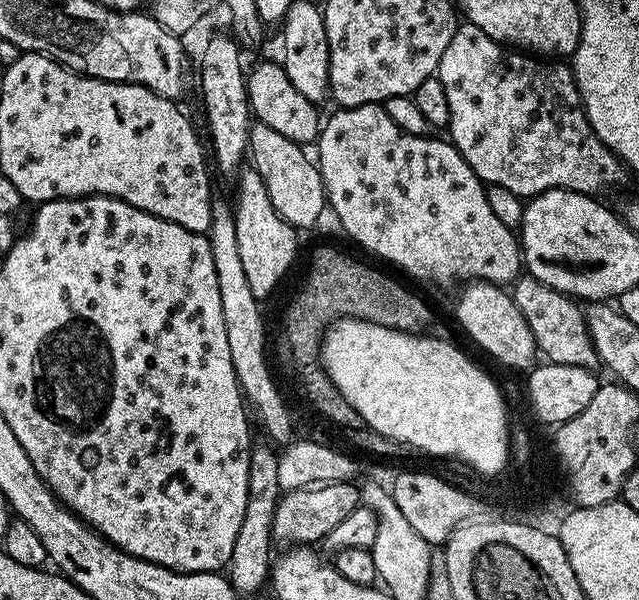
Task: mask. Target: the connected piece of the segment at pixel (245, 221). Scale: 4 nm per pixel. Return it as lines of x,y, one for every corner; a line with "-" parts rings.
254,169
240,170
237,182
239,182
239,188
235,191
233,210
241,266
245,268
245,278
249,281
249,289
253,289
253,297
266,301
274,293
275,286
286,277
287,270
295,263
297,231
281,218
277,209
273,209
273,201
269,201
265,181
261,181
261,173
257,173

